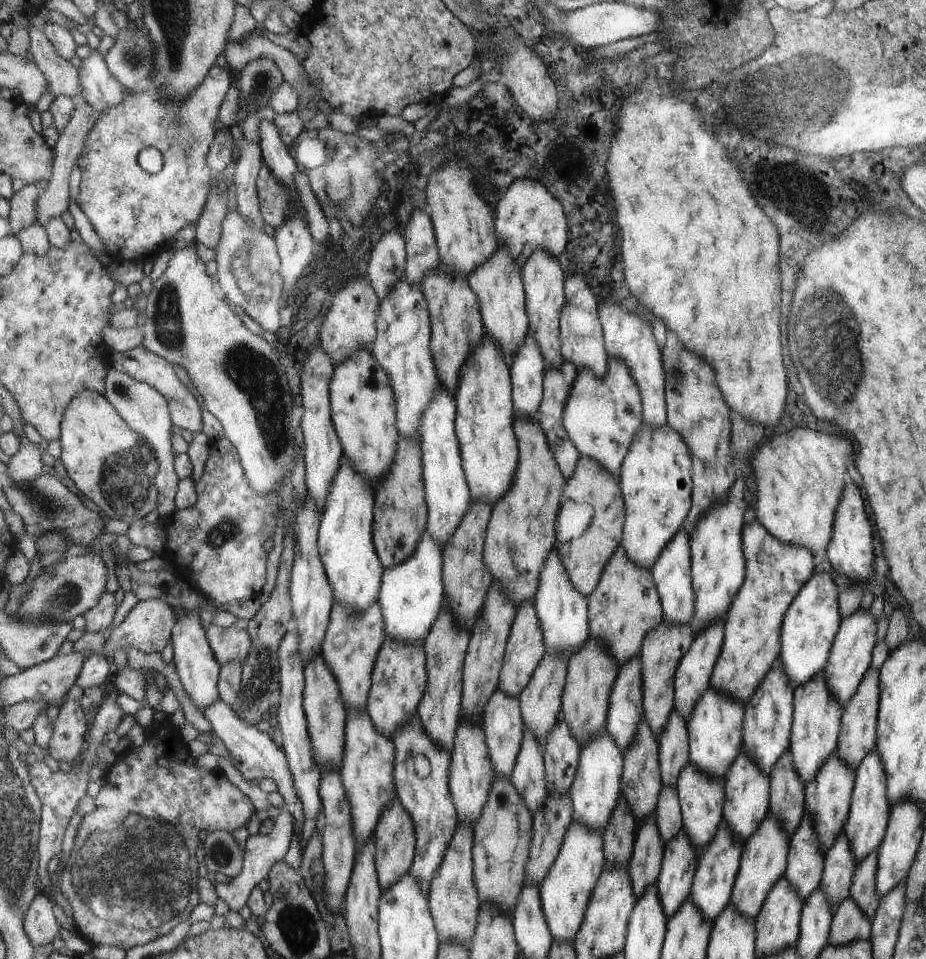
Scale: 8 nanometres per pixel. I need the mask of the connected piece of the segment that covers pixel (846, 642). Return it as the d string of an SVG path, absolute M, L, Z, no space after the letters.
M860 608L849 617L843 618L825 666L827 686L831 690L832 696L843 708L846 708L848 700L857 691L864 673L870 666L870 654L872 654L874 646L876 646L876 620L868 609Z

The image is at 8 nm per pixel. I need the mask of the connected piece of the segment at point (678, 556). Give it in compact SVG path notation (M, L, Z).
M679 530L660 551L651 566L653 578L663 607L665 625L688 624L696 614L696 594L693 590L691 541L689 534Z

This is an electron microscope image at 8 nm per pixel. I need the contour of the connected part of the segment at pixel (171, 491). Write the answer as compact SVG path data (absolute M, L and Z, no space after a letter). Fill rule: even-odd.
M116 368L107 370L106 389L103 392L108 402L114 406L116 412L126 421L128 428L142 436L154 451L157 460L155 485L158 489L157 509L160 518L167 521L175 508L175 494L180 482L174 472L174 454L171 445L172 424L167 400L153 386L144 381L137 381L134 377L120 372Z

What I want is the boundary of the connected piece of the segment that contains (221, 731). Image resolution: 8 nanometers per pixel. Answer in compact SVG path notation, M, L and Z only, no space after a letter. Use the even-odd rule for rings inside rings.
M222 699L214 701L213 705L202 709L202 716L206 718L212 725L214 734L224 742L228 750L230 750L231 760L236 765L236 768L243 774L246 780L260 780L263 778L271 778L278 784L278 792L285 800L285 806L293 818L293 839L290 848L286 851L283 861L294 869L299 868L302 860L303 846L301 845L301 829L305 821L305 812L303 811L303 804L299 799L299 794L295 789L295 782L292 778L291 770L289 769L289 762L285 752L276 747L275 740L271 733L263 733L257 727L247 725L236 716L233 708L226 704Z

